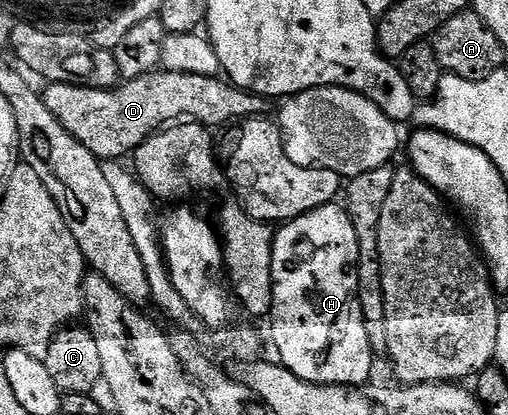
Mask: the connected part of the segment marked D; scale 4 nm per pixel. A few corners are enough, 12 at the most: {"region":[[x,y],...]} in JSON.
{"region":[[158,70],[116,88],[46,83],[41,101],[117,162],[154,132],[217,130],[270,101],[228,79]]}

